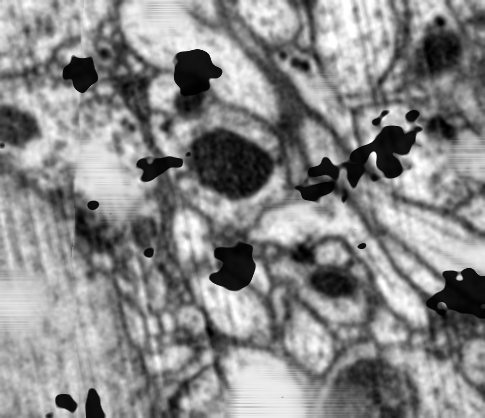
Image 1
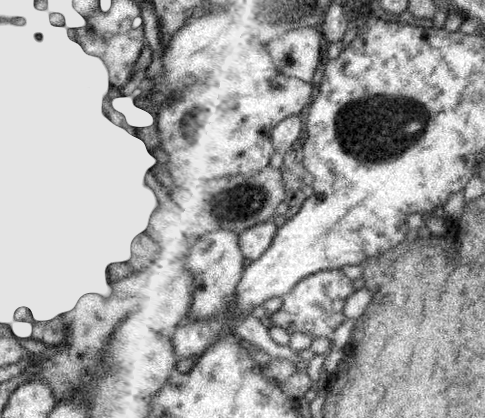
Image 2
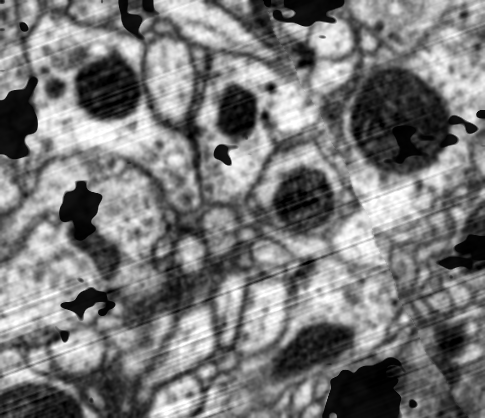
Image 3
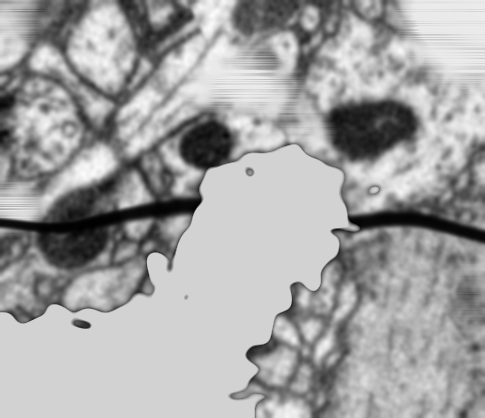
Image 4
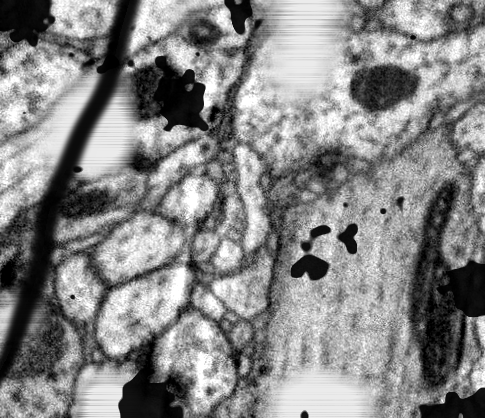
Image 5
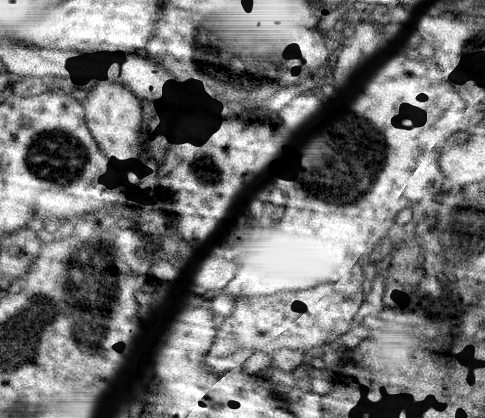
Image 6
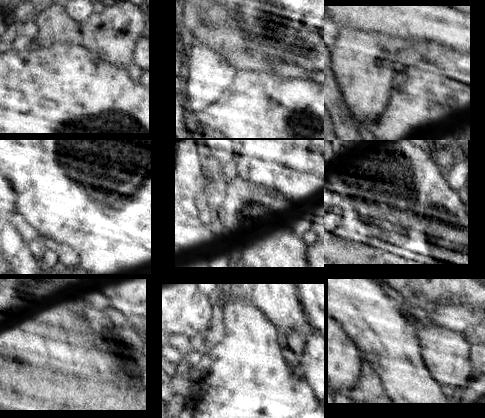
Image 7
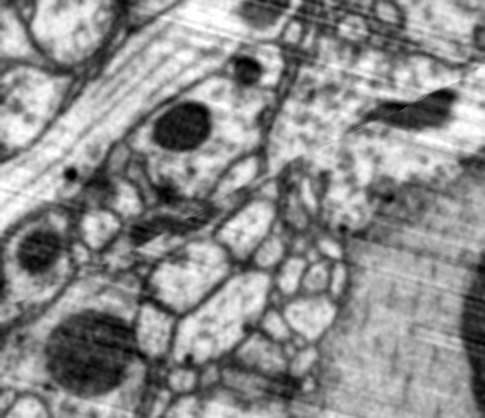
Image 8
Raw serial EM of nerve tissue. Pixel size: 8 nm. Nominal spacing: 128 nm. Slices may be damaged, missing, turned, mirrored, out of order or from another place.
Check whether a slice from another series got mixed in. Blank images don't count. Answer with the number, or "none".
none

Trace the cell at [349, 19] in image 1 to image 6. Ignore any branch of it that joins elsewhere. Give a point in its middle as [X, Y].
[112, 115]

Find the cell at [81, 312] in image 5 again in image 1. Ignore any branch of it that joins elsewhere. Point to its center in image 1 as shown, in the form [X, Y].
[309, 343]

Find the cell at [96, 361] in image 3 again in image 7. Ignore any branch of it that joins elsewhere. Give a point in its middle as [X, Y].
[447, 353]

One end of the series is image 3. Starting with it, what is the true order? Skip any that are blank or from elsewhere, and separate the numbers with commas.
3, 6, 7, 2, 4, 8, 5, 1

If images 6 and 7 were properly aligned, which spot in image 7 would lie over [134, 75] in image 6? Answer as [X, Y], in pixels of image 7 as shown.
[331, 50]

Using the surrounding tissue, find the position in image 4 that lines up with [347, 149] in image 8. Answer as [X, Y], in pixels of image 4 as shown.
[330, 156]

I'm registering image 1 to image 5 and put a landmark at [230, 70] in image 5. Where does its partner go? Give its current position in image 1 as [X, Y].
[160, 142]

